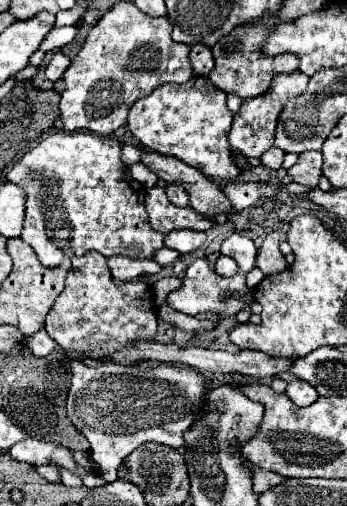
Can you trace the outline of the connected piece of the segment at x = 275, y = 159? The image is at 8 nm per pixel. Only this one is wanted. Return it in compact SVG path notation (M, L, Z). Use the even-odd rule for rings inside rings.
M273 146L273 148L269 148L269 150L261 156L261 162L263 162L267 168L279 170L279 168L281 168L281 164L283 164L283 158L285 158L285 152Z

